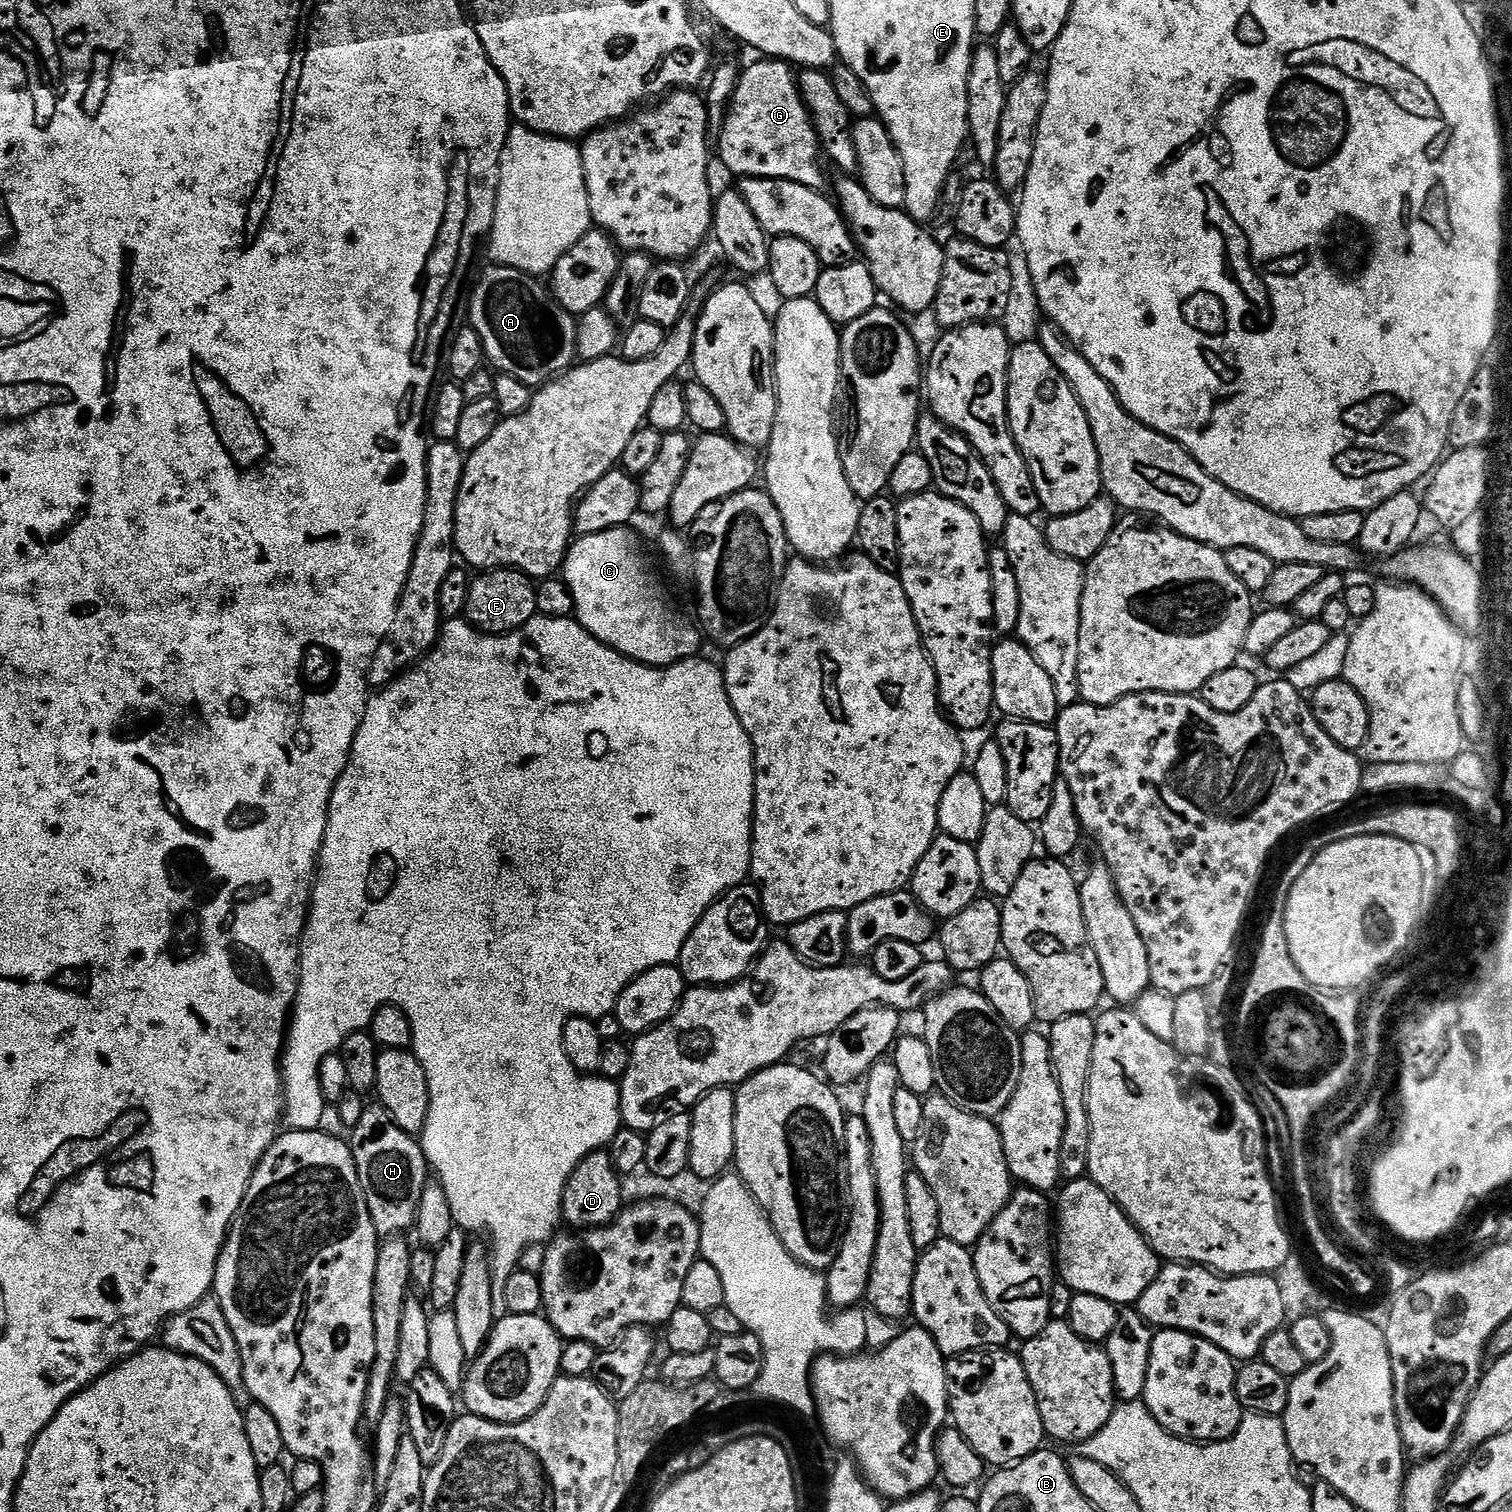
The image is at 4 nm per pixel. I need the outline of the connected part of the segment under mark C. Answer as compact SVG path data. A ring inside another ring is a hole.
M631 527L611 528L598 534L573 539L568 555L564 558L562 579L570 594L574 594L576 611L574 619L586 629L598 642L607 648L621 652L626 658L647 664L649 668L668 668L680 660L690 660L700 648L702 632L676 609L674 601L668 597L658 573L652 569L648 556L644 553L644 544L632 533Z

